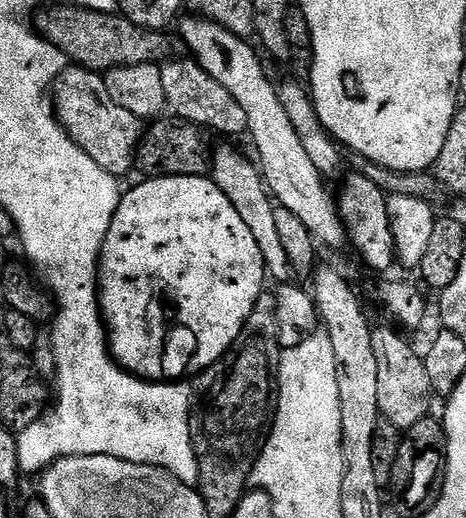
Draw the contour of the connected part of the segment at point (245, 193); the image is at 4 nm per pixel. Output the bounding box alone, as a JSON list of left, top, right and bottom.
[209,148,294,282]

